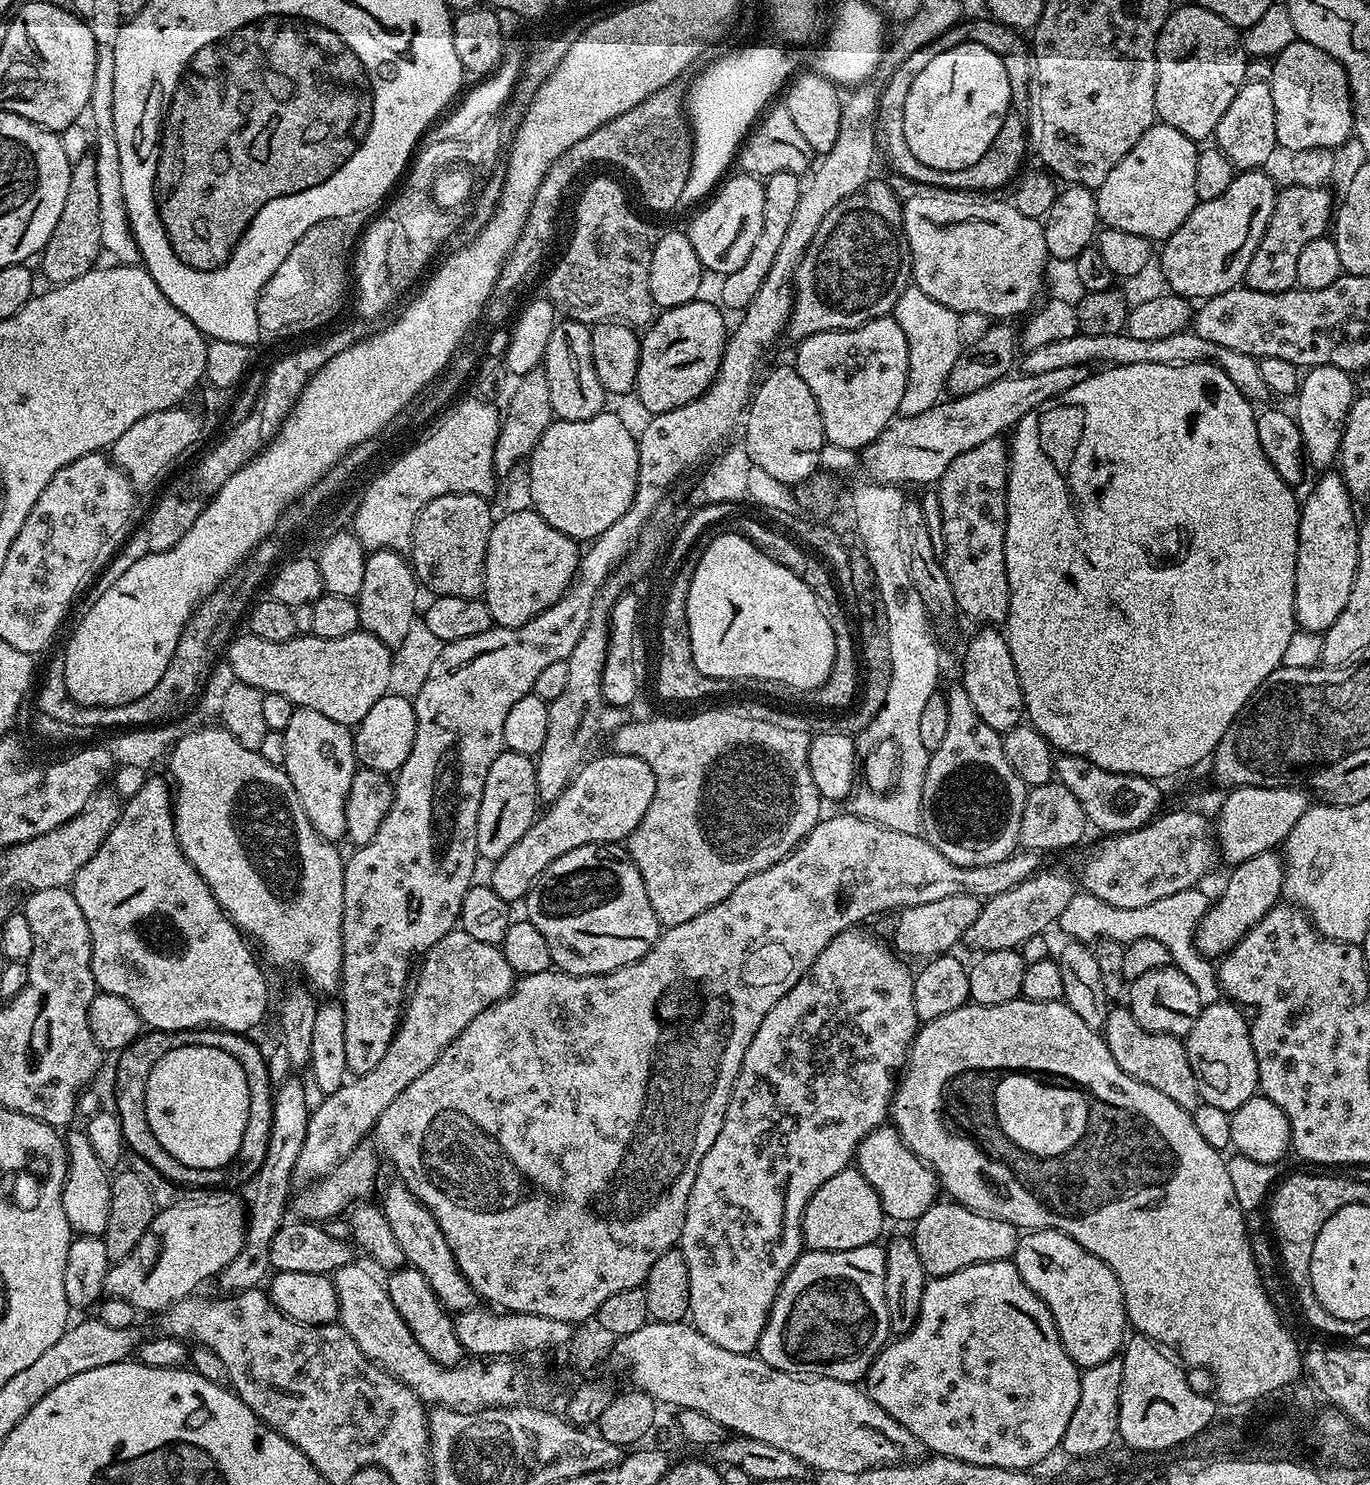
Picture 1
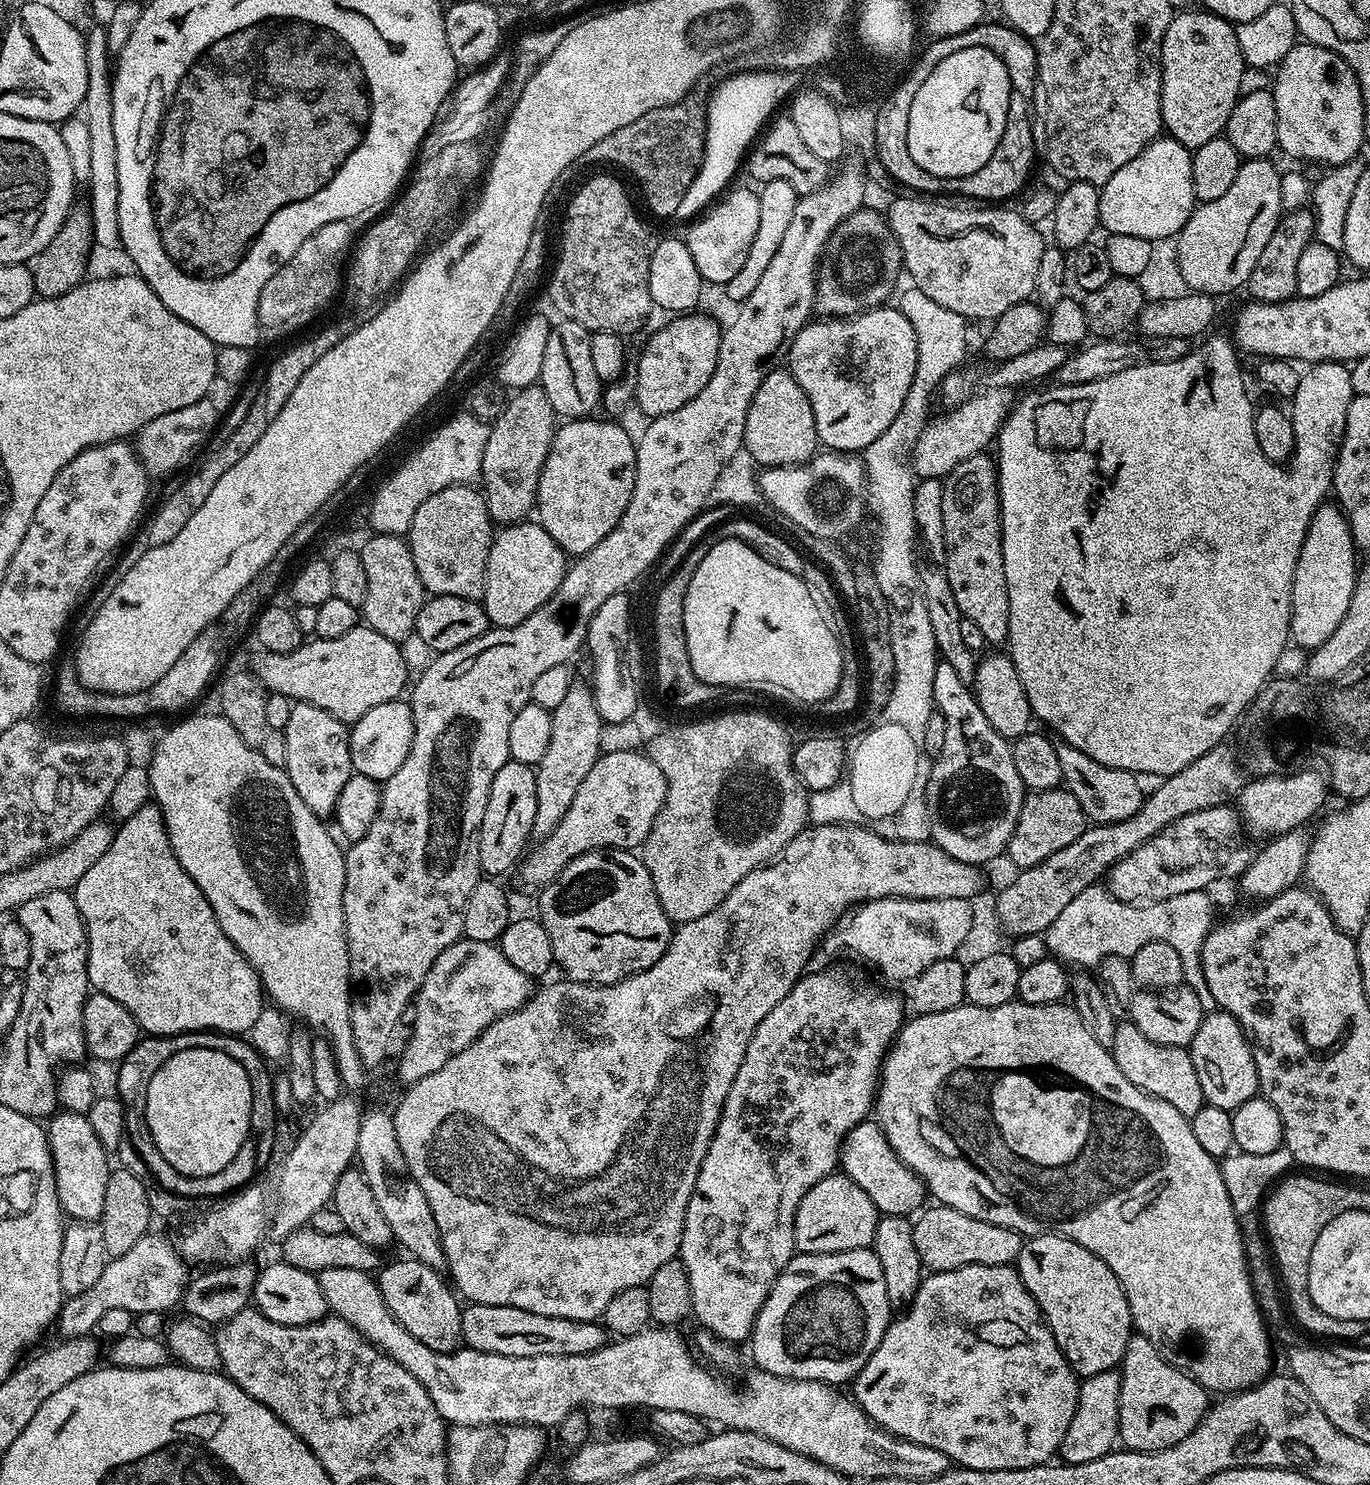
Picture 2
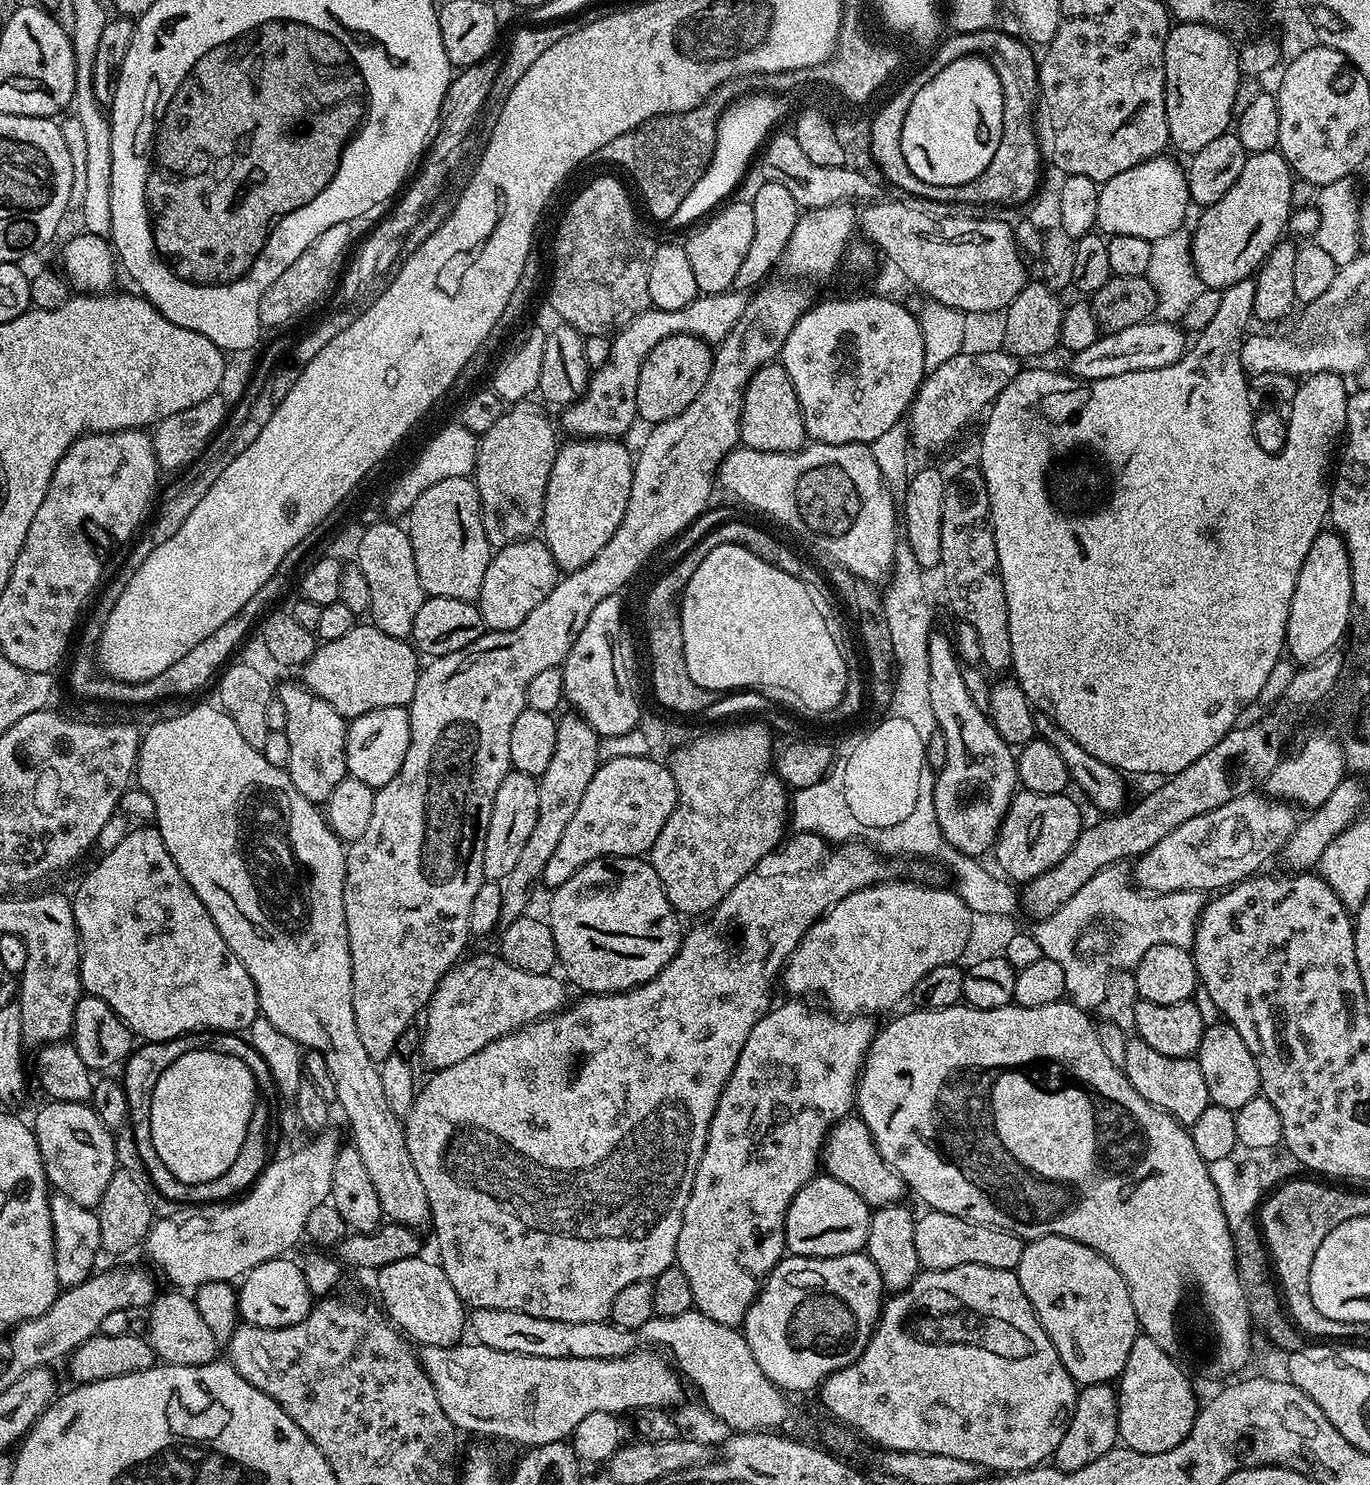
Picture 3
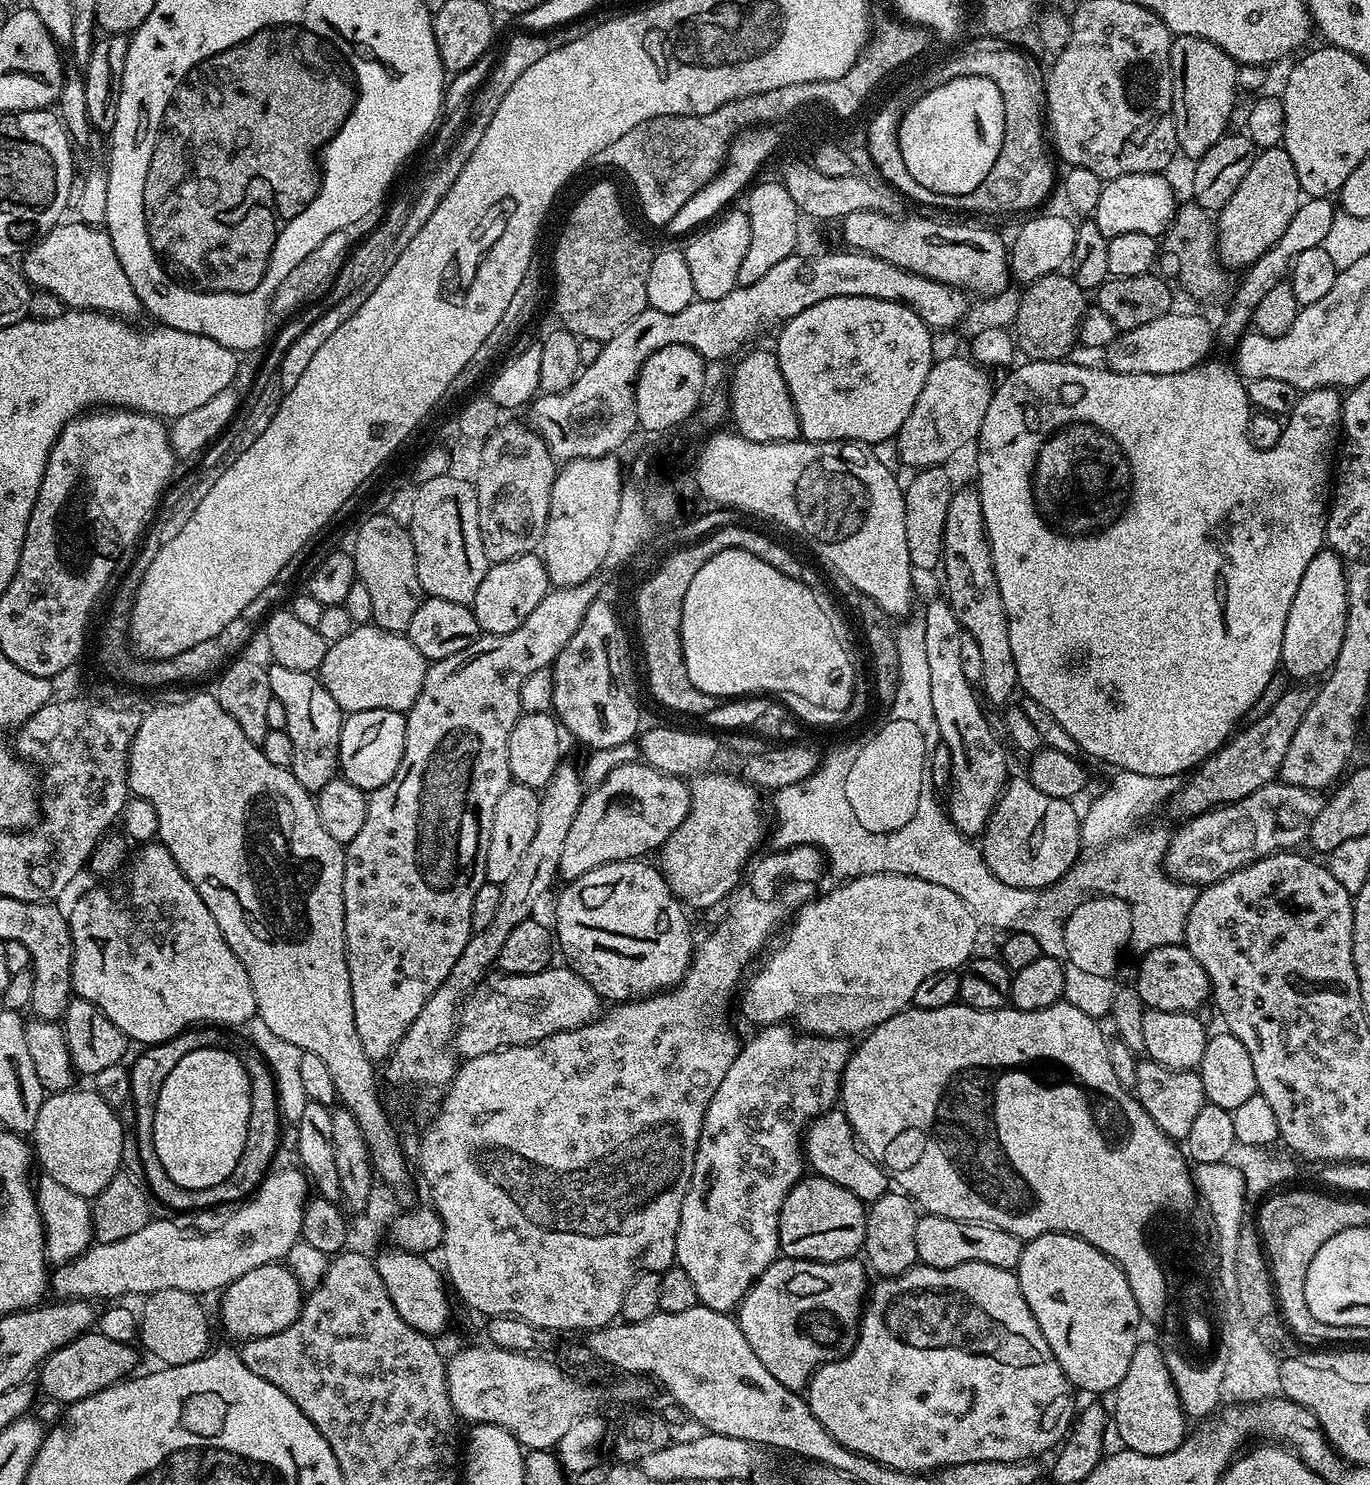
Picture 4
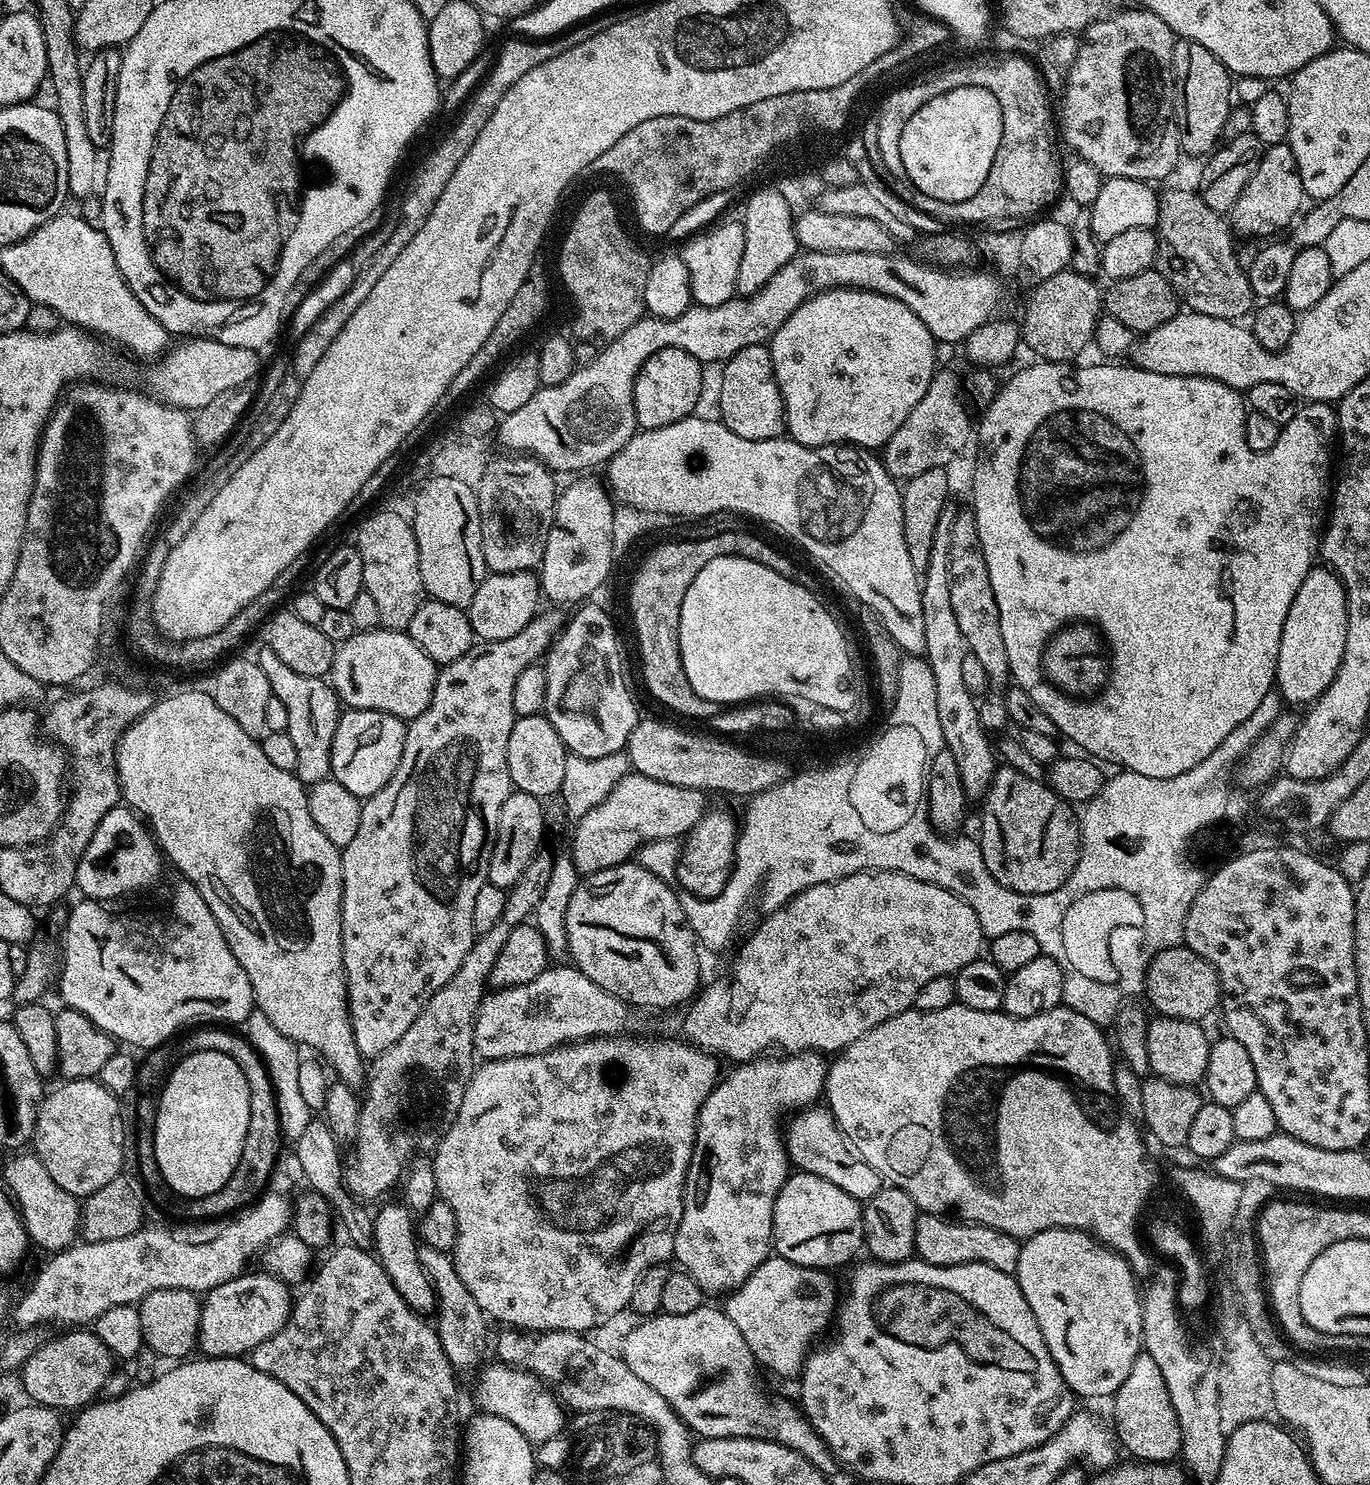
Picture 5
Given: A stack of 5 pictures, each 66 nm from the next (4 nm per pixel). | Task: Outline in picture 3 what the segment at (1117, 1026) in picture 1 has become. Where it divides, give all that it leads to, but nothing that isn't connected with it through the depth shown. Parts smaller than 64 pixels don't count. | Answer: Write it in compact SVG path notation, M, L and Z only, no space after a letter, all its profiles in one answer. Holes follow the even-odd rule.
M1128 1038L1122 1071L1130 1086L1134 1086L1134 1090L1138 1090L1138 1094L1142 1094L1150 1106L1170 1114L1185 1126L1198 1122L1202 1110L1212 1103L1210 1090L1206 1090L1206 1078L1202 1078L1200 1063L1195 1058L1158 1054L1154 1046L1146 1046L1146 1042L1139 1038Z

